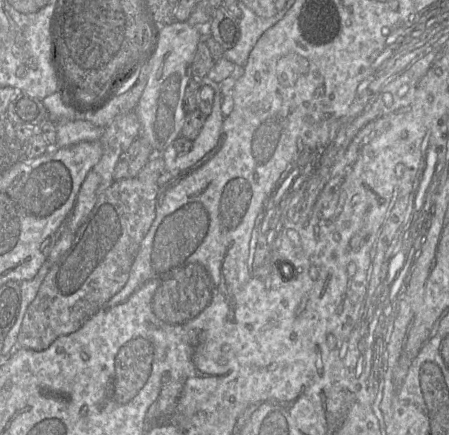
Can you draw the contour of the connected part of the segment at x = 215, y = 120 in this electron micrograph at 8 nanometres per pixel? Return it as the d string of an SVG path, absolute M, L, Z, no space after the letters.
M207 76L201 80L201 84L209 85L215 91L212 112L207 116L198 136L193 140L190 151L176 156L175 164L180 171L185 171L210 153L218 144L221 136L224 117L221 110L223 96L219 85Z

